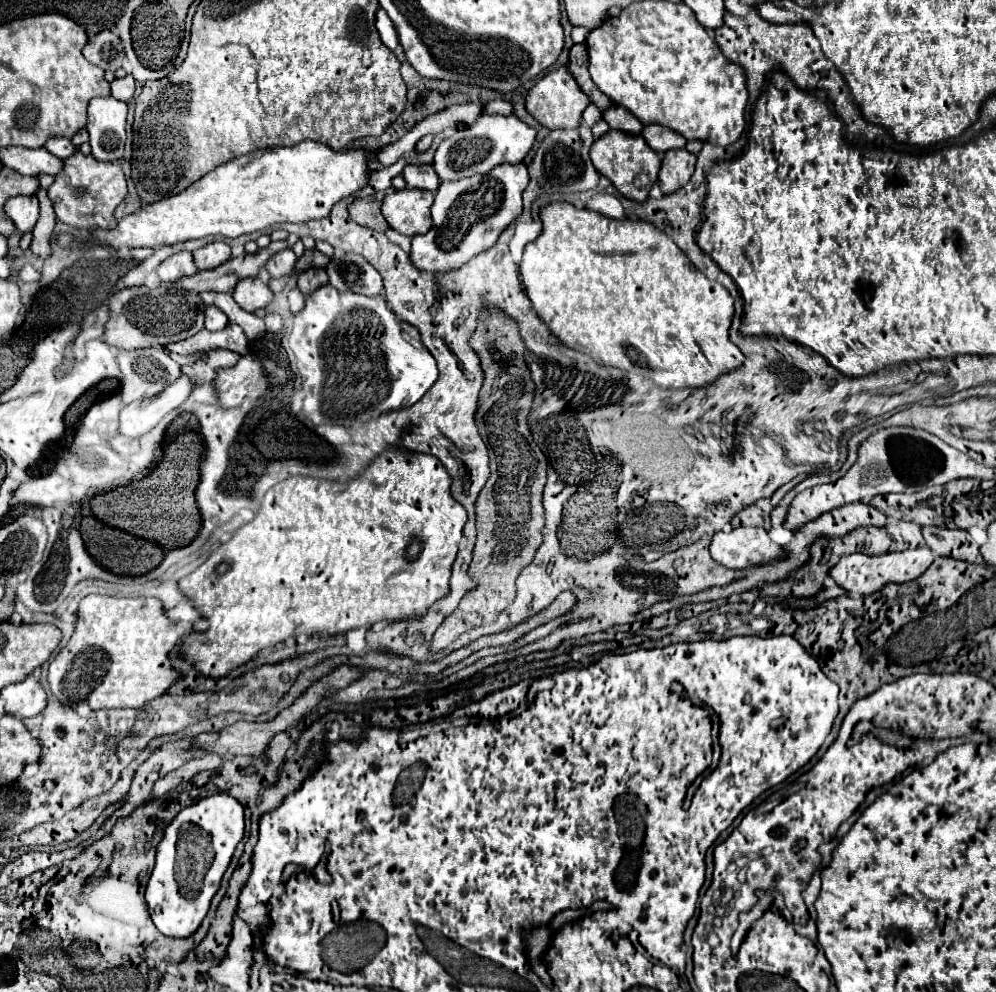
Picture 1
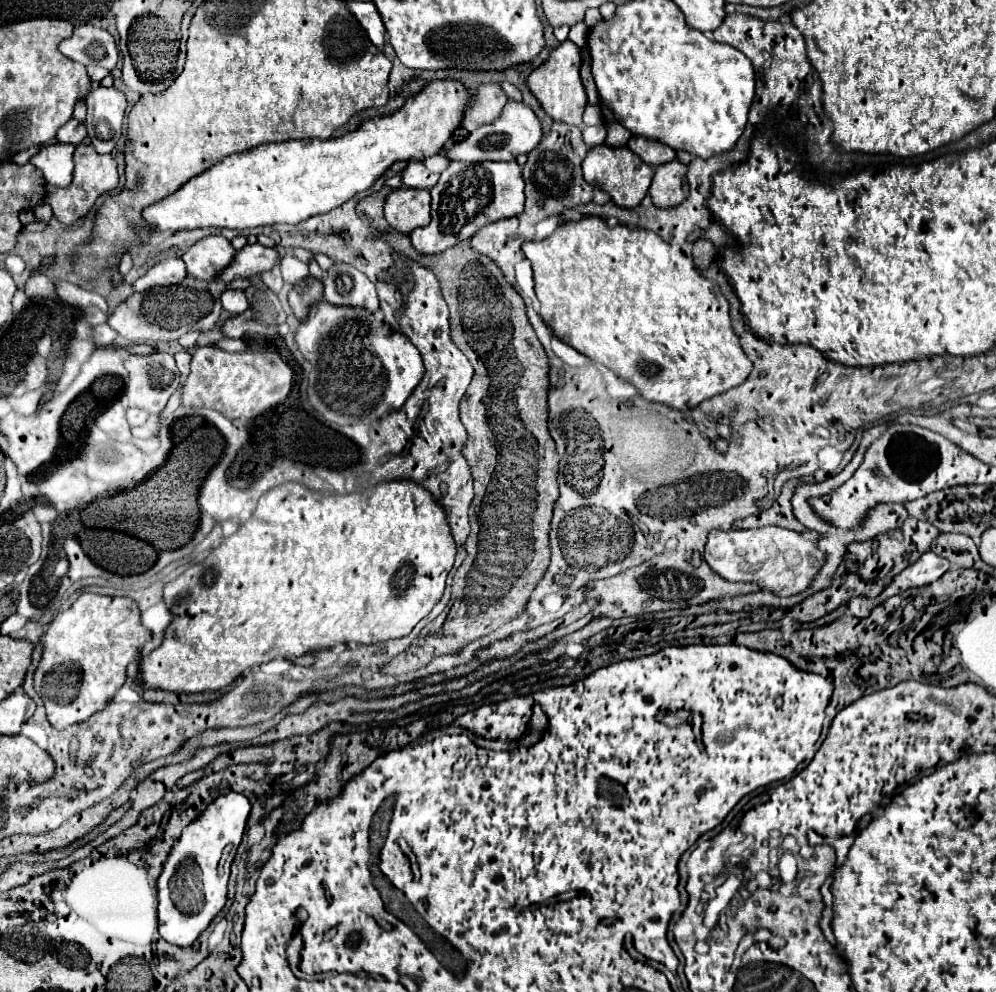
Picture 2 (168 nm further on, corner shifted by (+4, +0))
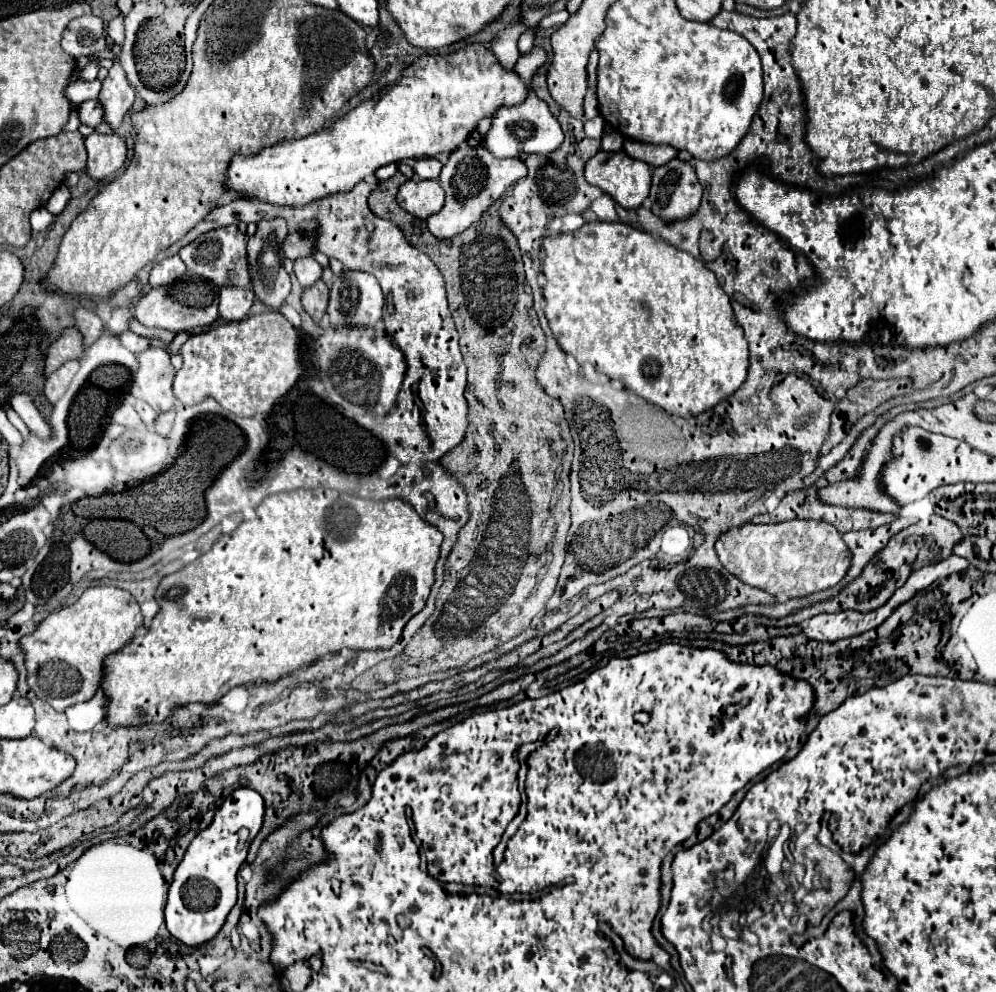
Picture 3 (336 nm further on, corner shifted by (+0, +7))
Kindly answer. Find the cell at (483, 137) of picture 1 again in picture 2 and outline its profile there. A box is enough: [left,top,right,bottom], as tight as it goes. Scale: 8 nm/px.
[450,100,542,162]

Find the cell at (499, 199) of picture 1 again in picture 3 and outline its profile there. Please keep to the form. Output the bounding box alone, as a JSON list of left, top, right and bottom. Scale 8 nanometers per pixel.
[426,145,528,239]

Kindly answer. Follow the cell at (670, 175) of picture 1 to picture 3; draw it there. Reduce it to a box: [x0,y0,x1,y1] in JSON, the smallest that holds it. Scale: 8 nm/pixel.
[650,157,702,221]

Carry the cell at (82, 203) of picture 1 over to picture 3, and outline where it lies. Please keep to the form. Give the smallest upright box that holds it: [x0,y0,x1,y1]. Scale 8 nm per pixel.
[84,133,126,181]

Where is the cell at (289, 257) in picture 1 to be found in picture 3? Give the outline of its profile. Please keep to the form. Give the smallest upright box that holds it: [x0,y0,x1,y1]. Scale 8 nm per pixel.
[294,255,322,287]

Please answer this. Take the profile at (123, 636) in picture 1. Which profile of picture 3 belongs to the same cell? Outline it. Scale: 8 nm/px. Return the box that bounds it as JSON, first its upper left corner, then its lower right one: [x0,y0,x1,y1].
[20,585,142,713]

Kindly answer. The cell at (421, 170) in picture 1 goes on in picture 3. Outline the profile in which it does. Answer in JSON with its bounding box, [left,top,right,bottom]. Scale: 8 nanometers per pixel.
[414,159,442,179]

